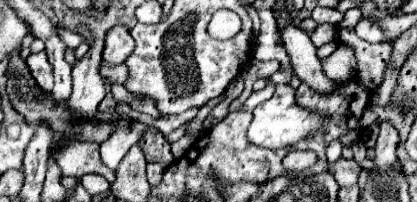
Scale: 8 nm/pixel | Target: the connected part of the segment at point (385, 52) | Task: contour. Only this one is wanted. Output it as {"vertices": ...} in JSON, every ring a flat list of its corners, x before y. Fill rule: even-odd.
{"vertices":[[338,28,336,40,354,48,356,60,358,60,358,72,360,72,360,76,364,76,364,80,378,82,378,78,382,78,386,60,392,56,390,42,370,44,370,42,358,38,354,28]]}

